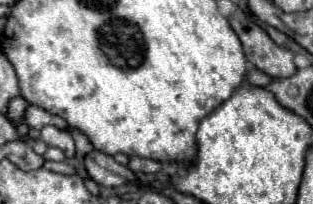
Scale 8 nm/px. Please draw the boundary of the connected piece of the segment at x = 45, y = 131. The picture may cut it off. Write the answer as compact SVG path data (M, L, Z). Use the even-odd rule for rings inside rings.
M47 125L47 127L41 129L41 141L45 141L47 145L53 145L53 147L63 149L63 153L65 153L67 159L75 157L73 137L67 131L63 131L63 129L55 127L55 125Z

